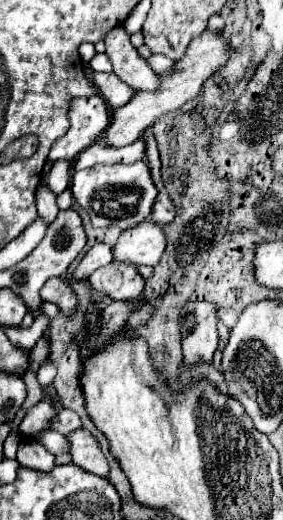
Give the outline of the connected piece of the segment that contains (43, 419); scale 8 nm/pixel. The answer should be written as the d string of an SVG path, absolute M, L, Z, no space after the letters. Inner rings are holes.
M46 399L38 401L36 405L32 405L32 407L26 411L26 415L24 415L22 423L20 423L20 433L22 433L24 437L28 437L28 439L34 439L38 431L44 431L44 429L50 427L50 421L52 421L52 417L54 417L56 413L58 413L58 411L52 407L50 401L46 401Z

